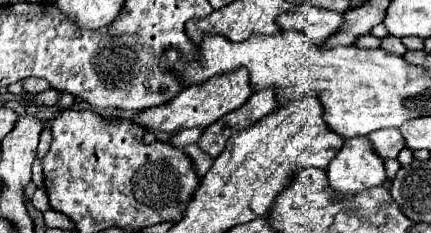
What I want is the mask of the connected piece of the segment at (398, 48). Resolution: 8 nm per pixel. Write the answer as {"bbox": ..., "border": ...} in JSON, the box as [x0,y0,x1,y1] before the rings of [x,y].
{"bbox":[381,36,407,56],"border":[[[387,36],[387,38],[383,38],[381,48],[387,50],[387,52],[391,52],[391,54],[397,54],[397,56],[403,56],[403,54],[407,52],[407,48],[405,48],[405,46],[401,44],[401,40],[395,38],[395,36]]]}

